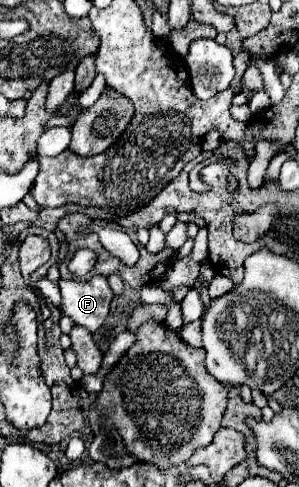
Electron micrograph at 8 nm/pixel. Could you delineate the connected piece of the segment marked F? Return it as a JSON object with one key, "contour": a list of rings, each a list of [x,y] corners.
{"contour":[[[93,276],[87,282],[59,280],[61,288],[61,312],[69,316],[77,326],[97,332],[109,316],[113,292],[105,276]]]}

